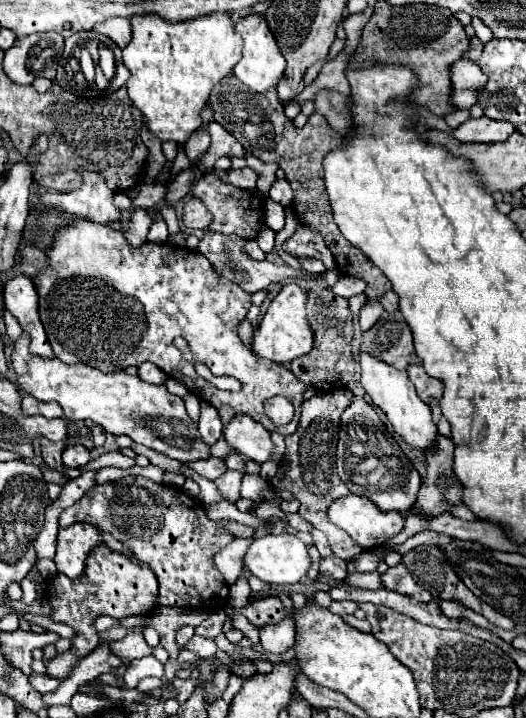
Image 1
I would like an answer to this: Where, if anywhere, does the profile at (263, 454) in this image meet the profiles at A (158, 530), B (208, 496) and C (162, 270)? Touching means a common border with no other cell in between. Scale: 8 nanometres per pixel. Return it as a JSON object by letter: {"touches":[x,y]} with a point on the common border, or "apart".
{"A":"apart","B":"apart","C":{"touches":[254,420]}}

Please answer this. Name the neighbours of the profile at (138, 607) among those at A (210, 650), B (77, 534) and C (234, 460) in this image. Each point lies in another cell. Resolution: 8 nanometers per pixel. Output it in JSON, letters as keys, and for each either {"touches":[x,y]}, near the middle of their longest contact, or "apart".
{"A":"apart","B":{"touches":[84,564]},"C":"apart"}

